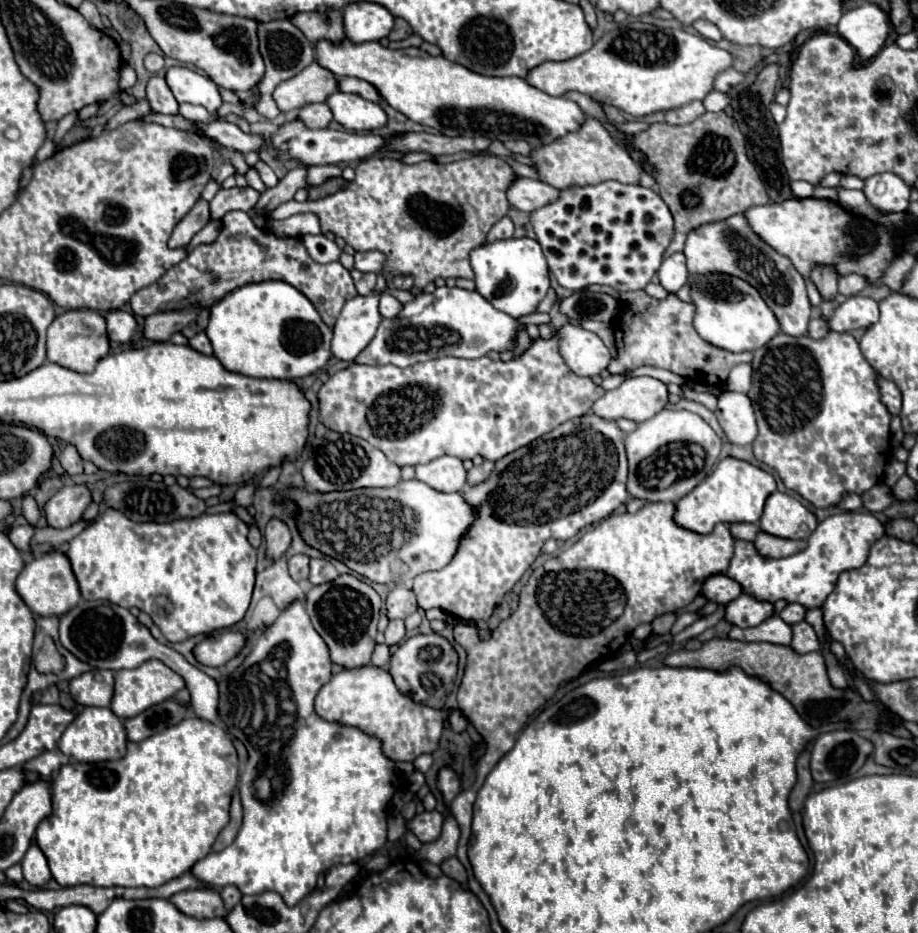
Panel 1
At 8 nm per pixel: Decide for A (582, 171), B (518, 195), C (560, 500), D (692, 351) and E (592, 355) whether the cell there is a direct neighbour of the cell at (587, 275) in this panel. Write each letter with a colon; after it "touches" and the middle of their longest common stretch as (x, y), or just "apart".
A: touches (600, 183)
B: touches (549, 203)
C: apart
D: touches (615, 287)
E: apart

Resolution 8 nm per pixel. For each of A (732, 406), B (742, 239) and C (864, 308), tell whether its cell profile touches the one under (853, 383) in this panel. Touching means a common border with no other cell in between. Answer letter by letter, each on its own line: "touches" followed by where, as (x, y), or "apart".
A: touches (754, 415)
B: touches (793, 335)
C: touches (841, 331)

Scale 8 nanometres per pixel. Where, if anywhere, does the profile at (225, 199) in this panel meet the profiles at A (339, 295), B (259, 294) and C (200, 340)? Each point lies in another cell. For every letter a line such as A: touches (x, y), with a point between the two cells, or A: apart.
A: touches (233, 209)
B: apart
C: apart

